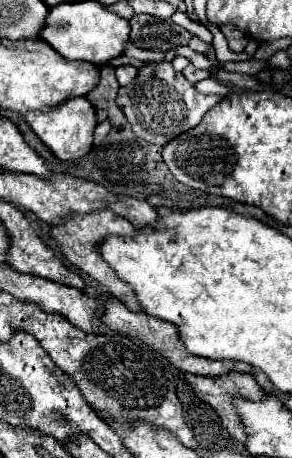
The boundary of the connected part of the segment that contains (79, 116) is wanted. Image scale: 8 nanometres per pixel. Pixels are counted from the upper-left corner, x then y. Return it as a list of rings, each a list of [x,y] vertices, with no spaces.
[[[79,97],[79,99],[69,99],[69,101],[61,103],[59,107],[45,111],[45,113],[43,111],[31,111],[25,115],[25,121],[35,131],[35,135],[59,159],[71,161],[71,159],[79,159],[79,157],[89,153],[89,149],[93,145],[93,129],[97,125],[97,115],[95,115],[95,107],[91,103],[87,103],[85,97]]]

